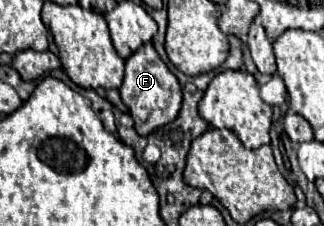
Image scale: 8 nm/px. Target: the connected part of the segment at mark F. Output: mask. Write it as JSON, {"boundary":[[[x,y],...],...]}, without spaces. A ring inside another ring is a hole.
{"boundary":[[[153,43],[141,45],[125,61],[125,79],[123,79],[123,85],[119,87],[119,93],[129,113],[135,119],[135,131],[143,137],[155,131],[155,127],[163,127],[171,123],[181,109],[181,85],[157,55],[157,51],[153,49]]]}

